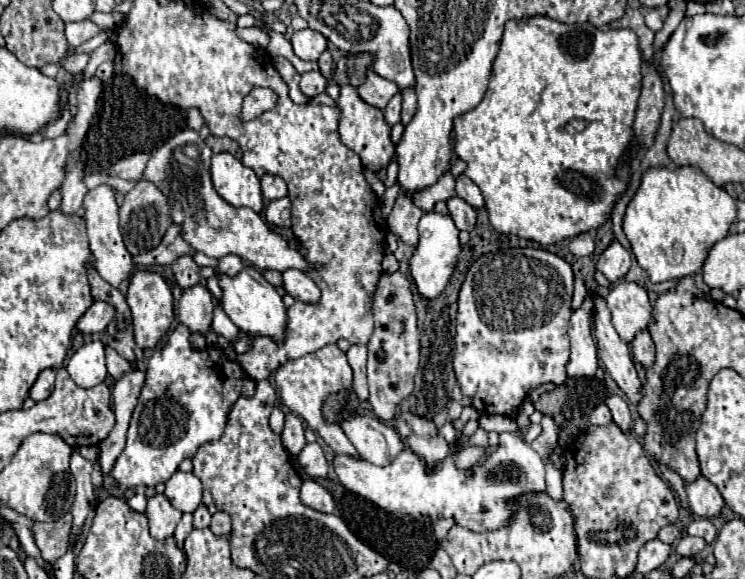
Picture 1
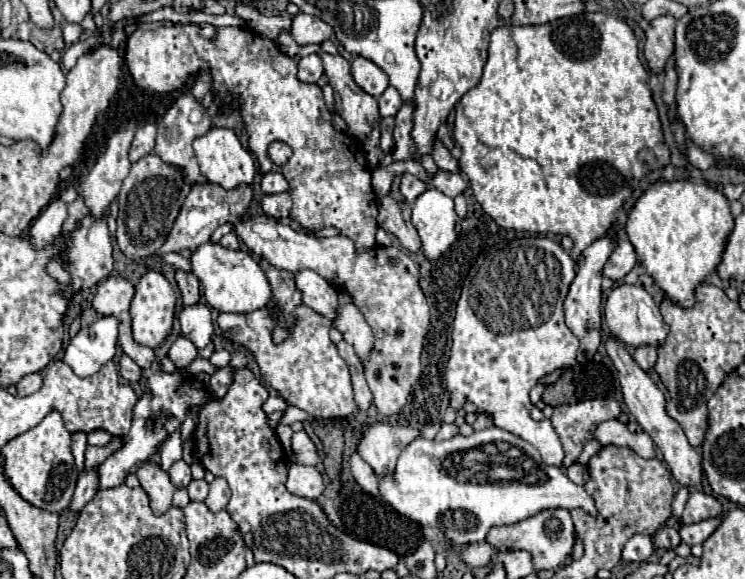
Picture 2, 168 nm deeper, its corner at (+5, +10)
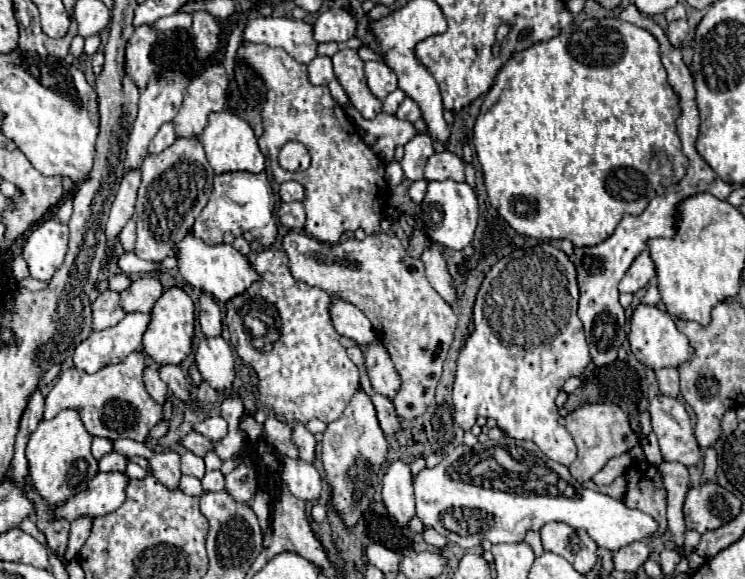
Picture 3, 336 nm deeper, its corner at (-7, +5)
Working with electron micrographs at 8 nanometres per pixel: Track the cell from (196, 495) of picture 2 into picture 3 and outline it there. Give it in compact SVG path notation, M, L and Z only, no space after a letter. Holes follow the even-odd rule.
M220 470L206 472L206 476L202 478L202 486L204 486L206 492L220 492L220 490L224 490L224 474Z

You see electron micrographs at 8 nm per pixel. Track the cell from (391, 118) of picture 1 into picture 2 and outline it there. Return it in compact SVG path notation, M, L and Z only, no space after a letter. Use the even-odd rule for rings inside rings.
M388 87L380 97L378 97L378 105L380 105L380 115L382 117L390 117L394 115L400 105L402 105L402 97L398 95L398 91L394 87Z

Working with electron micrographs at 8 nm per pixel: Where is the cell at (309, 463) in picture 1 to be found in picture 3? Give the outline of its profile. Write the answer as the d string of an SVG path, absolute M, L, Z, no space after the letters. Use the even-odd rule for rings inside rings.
M294 422L292 424L292 440L298 446L298 456L304 462L312 464L314 462L314 448L316 448L314 434L310 434L302 422Z

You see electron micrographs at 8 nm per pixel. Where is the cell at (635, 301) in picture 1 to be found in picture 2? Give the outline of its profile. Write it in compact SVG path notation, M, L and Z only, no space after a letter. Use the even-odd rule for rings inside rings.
M622 283L614 287L606 299L604 305L604 317L606 323L616 339L620 339L624 345L660 345L668 335L668 325L664 323L652 295L642 285L628 285Z

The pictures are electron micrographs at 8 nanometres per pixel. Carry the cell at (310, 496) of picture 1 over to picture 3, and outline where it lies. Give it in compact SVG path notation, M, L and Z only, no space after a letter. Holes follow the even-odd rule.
M282 458L280 480L300 500L316 500L322 490L322 480L316 468L300 458Z

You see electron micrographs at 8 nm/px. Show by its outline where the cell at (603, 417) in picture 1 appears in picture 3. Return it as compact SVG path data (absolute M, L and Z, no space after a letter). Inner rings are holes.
M584 404L584 406L580 406L578 410L574 410L566 416L566 430L572 434L576 448L578 448L576 460L568 466L572 478L576 478L578 482L590 480L596 472L600 472L604 468L604 464L610 458L622 456L622 454L630 452L634 446L638 446L638 438L630 428L628 414L616 404Z

